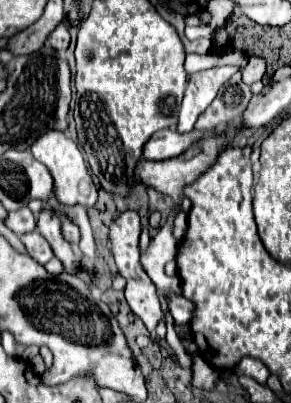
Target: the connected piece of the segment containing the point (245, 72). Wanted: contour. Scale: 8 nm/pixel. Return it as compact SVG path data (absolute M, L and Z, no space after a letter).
M252 55L248 57L248 65L242 69L242 79L252 85L256 81L260 81L266 73L266 59L264 57L258 57L258 55Z

